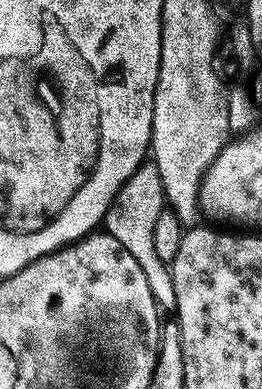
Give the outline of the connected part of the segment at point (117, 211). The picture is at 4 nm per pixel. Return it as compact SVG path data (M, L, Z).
M146 160L134 173L123 183L117 194L115 203L107 211L103 220L105 233L116 240L122 241L126 250L134 256L142 267L147 284L150 285L151 294L157 305L164 311L175 311L176 297L174 296L174 284L171 269L158 259L154 252L154 224L158 222L158 216L165 209L164 189L162 188L161 173L155 162Z

